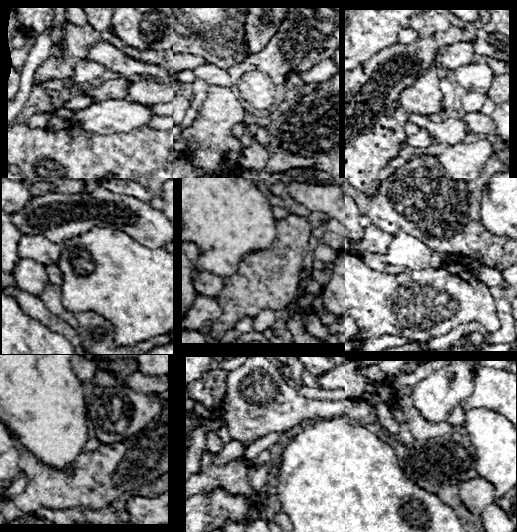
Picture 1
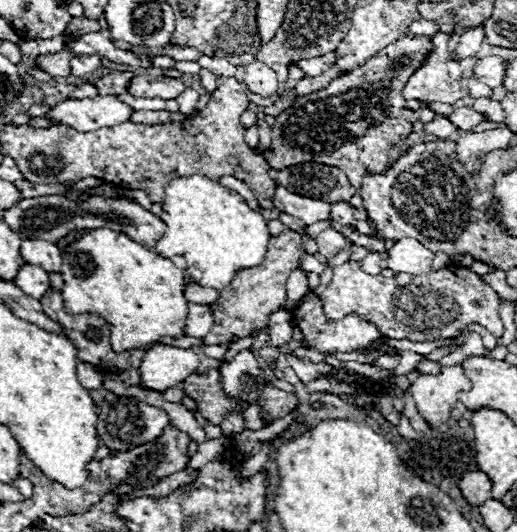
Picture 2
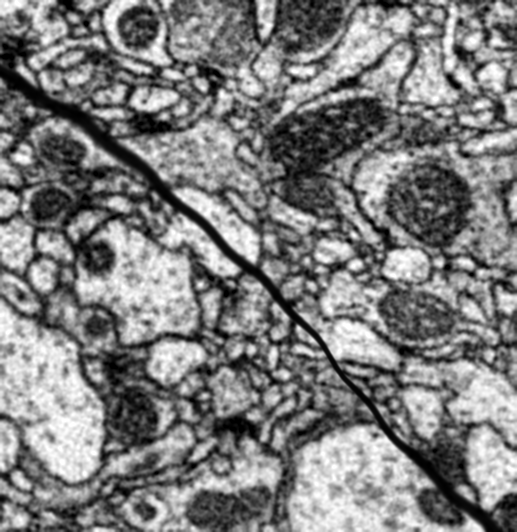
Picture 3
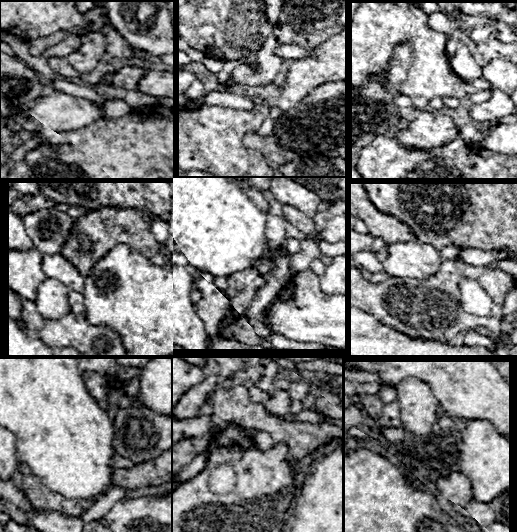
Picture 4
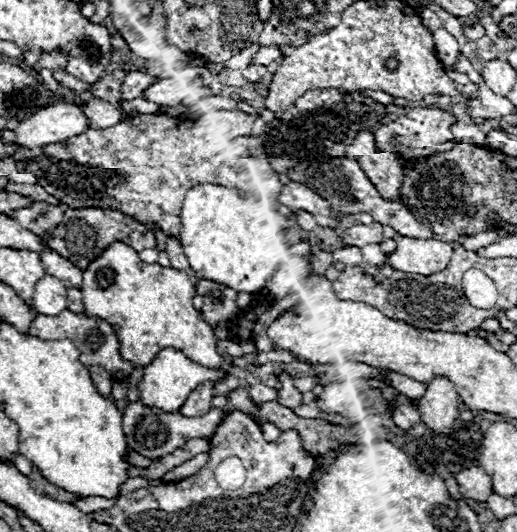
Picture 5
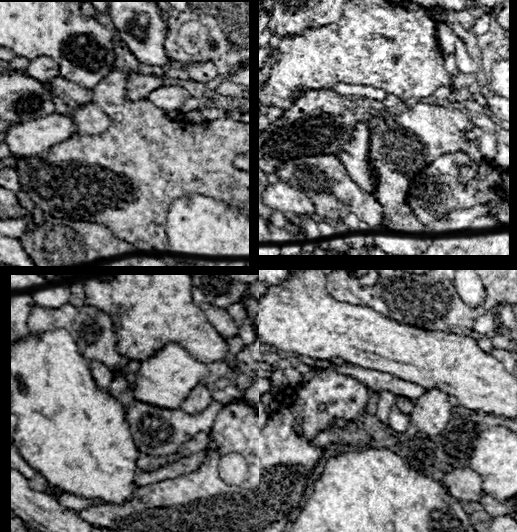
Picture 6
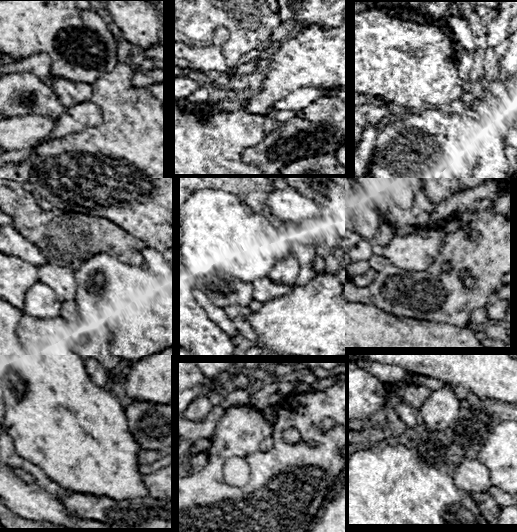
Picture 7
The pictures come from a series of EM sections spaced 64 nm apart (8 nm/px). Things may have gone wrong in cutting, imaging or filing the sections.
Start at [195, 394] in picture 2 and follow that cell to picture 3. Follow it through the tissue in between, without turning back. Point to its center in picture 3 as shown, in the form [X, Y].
[232, 393]

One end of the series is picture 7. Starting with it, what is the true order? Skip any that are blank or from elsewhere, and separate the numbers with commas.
7, 6, 5, 4, 3, 2, 1

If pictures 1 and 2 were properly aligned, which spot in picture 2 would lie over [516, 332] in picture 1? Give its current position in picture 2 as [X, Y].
[516, 336]

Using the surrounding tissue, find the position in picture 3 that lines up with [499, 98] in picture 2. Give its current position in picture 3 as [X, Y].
[496, 101]

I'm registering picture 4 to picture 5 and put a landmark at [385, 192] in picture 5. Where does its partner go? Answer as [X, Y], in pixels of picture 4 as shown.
[378, 197]

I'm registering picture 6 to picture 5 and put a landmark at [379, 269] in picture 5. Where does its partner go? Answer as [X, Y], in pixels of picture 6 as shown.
[363, 249]

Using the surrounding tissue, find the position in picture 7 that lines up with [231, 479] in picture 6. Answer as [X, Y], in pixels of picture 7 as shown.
[232, 483]

